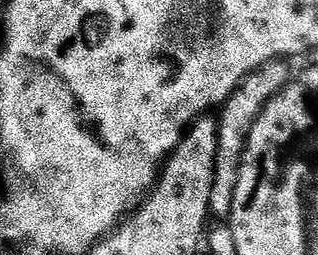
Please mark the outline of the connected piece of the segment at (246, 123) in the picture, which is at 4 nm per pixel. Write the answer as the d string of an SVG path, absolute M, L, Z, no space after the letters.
M285 60L263 64L263 68L246 76L225 105L220 107L217 118L219 152L215 156L215 184L211 184L211 204L209 205L209 213L214 219L228 219L231 208L235 204L235 188L239 184L241 161L245 159L245 146L249 142L251 128L255 120L259 120L263 108L267 108L270 100L291 81L289 66L290 63Z

